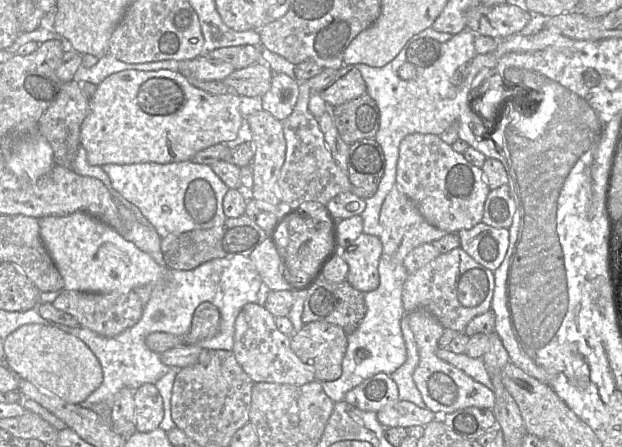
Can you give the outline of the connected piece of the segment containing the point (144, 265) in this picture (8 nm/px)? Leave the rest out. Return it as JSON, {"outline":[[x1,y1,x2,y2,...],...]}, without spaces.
{"outline":[[84,212,39,219,42,242,64,279,64,289,93,293,126,293,162,277,163,267,126,241,117,231]]}

